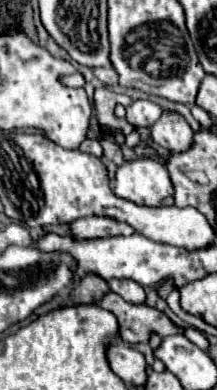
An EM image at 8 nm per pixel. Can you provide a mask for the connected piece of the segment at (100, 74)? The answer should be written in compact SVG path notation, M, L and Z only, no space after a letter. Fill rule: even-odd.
M94 68L94 76L102 84L116 84L118 82L118 74L112 68Z

